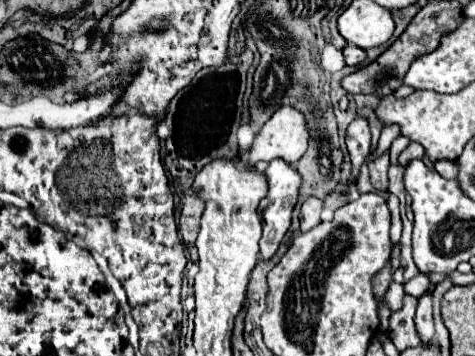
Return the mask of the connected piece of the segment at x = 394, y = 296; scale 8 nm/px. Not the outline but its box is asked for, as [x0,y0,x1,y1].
[385,280,405,310]

